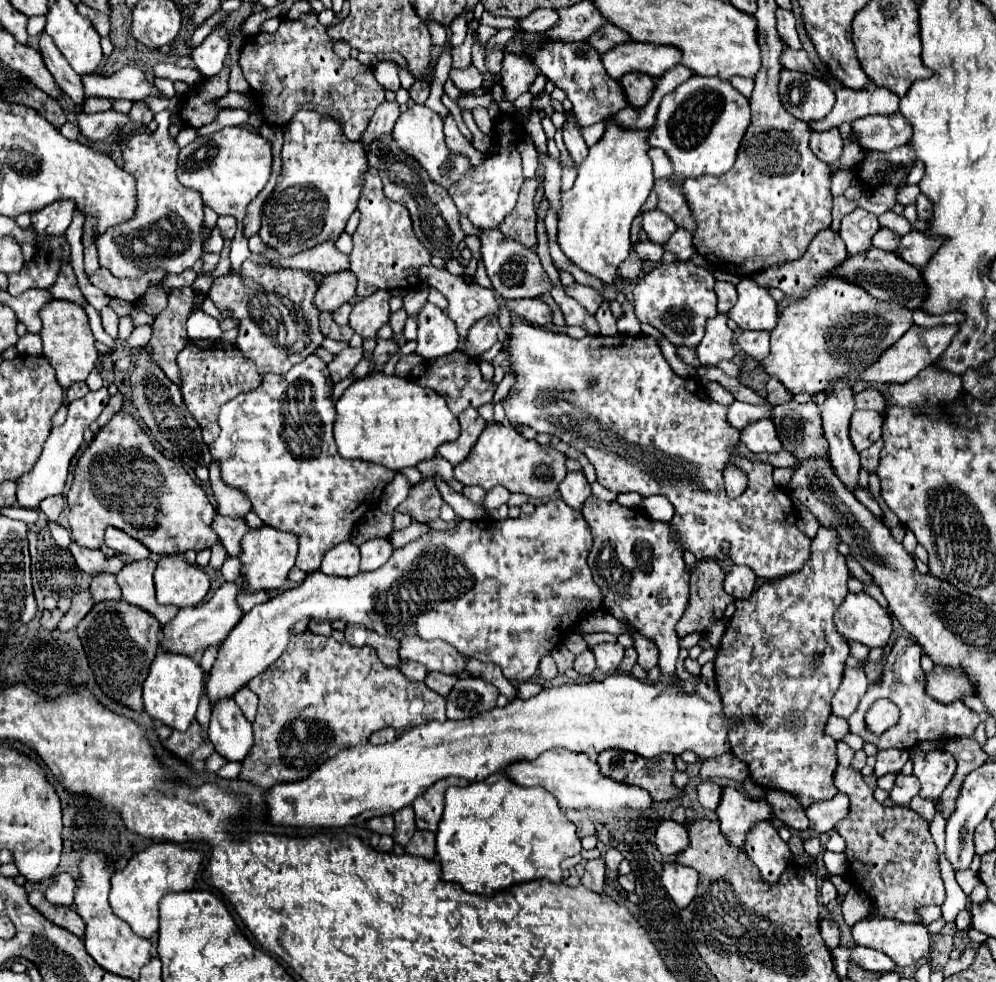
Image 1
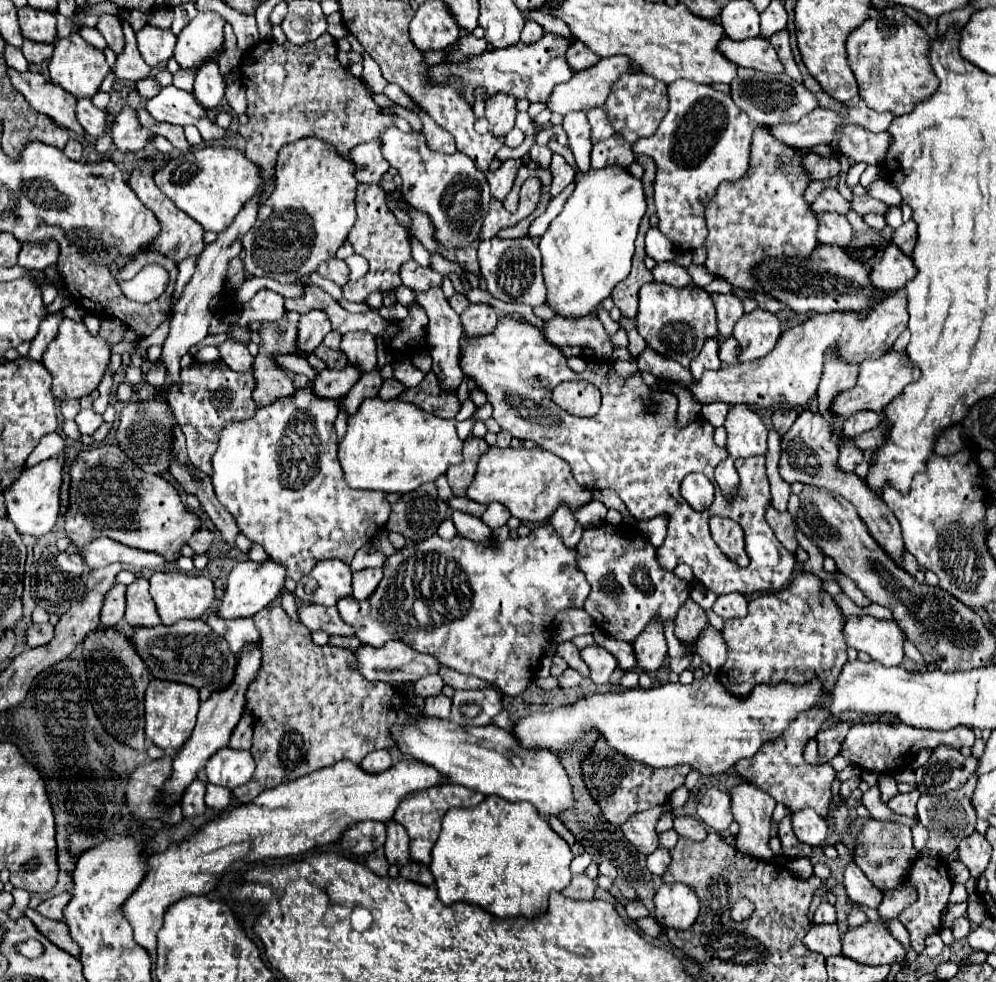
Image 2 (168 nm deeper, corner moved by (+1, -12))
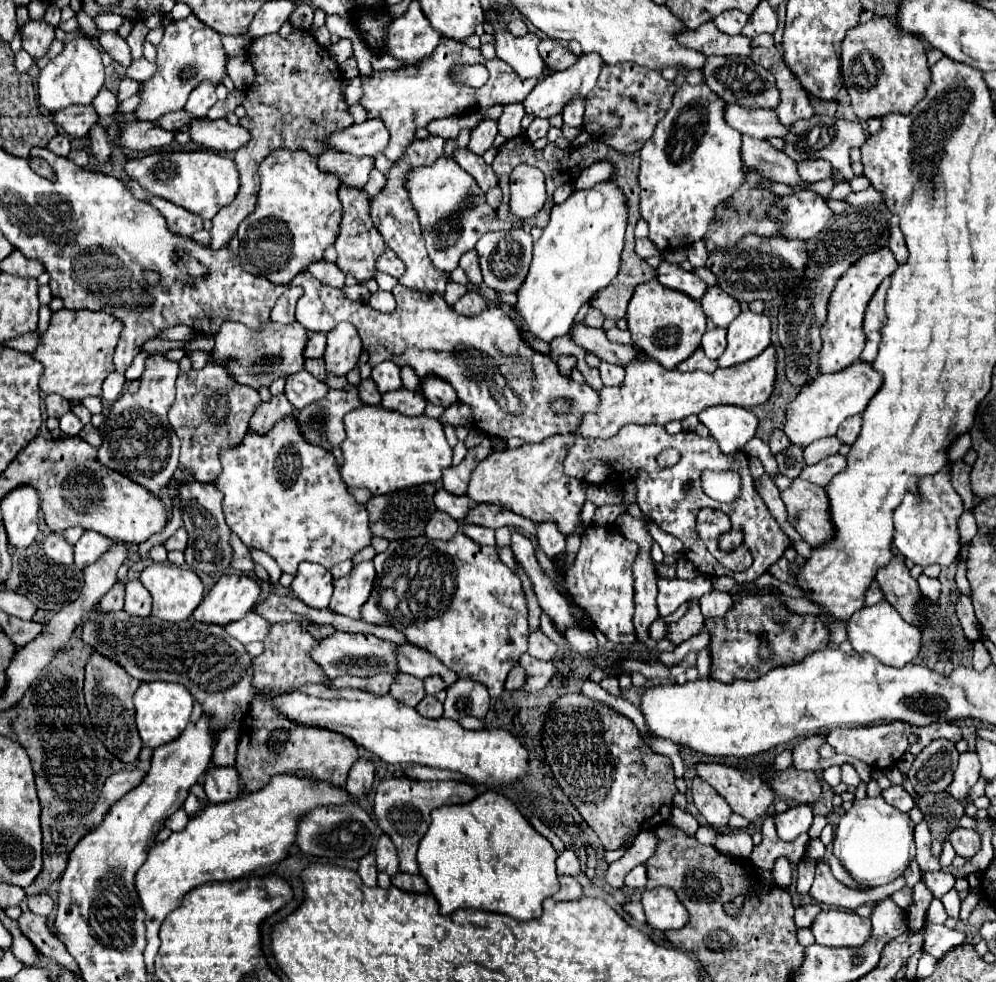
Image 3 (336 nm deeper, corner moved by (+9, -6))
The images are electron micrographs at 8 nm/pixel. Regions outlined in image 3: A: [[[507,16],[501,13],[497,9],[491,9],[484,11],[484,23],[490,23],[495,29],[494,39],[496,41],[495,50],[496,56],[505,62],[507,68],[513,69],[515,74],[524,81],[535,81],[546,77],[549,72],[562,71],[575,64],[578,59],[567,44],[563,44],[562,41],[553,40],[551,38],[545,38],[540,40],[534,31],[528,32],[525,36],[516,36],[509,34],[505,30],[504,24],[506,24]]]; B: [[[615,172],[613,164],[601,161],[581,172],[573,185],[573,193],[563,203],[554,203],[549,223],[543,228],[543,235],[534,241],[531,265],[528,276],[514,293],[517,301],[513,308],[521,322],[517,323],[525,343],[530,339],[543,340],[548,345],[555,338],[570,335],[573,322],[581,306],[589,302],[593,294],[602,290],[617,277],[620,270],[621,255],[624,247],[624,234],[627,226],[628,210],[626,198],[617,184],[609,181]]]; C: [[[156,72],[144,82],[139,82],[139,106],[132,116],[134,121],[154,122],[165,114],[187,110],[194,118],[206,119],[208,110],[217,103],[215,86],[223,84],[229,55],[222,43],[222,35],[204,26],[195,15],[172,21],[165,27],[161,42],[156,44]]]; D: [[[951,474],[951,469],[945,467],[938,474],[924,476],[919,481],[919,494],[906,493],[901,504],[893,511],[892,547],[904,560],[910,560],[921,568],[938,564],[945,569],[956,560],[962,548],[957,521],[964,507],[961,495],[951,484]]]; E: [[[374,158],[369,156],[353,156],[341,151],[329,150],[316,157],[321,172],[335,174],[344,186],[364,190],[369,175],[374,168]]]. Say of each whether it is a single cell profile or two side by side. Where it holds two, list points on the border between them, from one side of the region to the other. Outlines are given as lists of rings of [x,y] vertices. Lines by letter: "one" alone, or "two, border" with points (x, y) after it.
A: two, border (540, 40), (537, 45), (538, 54), (546, 63), (549, 71)
B: two, border (608, 181), (599, 181), (593, 187), (574, 191)
C: two, border (214, 86), (208, 80), (201, 81), (189, 93), (185, 108)
D: one
E: one

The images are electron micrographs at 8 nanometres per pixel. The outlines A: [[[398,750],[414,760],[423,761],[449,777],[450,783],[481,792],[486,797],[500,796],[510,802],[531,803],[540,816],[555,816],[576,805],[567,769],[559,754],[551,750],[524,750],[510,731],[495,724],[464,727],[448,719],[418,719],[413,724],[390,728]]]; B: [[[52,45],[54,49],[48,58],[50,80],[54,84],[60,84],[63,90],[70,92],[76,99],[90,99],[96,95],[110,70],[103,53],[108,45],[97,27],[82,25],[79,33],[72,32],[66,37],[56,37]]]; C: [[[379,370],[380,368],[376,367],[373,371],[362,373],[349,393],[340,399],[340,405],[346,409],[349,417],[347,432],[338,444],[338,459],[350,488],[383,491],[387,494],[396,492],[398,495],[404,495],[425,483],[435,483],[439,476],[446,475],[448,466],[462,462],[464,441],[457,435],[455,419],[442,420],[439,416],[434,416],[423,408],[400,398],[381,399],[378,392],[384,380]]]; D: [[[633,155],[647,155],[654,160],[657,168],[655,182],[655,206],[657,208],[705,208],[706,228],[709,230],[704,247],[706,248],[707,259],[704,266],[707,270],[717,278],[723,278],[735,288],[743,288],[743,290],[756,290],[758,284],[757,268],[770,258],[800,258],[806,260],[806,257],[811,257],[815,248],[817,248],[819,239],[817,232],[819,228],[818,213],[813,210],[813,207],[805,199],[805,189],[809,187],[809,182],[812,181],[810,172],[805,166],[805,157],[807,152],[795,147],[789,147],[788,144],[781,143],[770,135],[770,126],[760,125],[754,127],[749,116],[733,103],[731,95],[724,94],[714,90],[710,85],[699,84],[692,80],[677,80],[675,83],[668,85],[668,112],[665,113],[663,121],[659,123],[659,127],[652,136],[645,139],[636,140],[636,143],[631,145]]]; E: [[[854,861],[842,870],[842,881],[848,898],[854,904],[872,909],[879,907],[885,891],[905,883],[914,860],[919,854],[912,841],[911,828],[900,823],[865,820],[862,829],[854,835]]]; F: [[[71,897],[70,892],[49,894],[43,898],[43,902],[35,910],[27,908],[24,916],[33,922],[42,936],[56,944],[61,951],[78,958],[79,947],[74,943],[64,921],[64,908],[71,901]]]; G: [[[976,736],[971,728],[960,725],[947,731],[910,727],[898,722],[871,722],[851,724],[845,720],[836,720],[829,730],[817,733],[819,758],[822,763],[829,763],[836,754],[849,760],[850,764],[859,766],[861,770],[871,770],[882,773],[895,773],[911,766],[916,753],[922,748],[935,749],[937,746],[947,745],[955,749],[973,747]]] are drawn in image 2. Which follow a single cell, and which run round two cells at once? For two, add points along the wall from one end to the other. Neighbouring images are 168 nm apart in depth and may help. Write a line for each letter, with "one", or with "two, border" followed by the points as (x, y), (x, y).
A: one
B: two, border (77, 33), (90, 43), (102, 51)
C: two, border (377, 395), (367, 397), (349, 415)
D: two, border (754, 127), (751, 132), (746, 171), (734, 181), (722, 182), (705, 207)
E: two, border (854, 860), (854, 863), (860, 870), (883, 893)
F: two, border (35, 909), (46, 917), (63, 921)
G: two, border (852, 724), (840, 743), (839, 753)

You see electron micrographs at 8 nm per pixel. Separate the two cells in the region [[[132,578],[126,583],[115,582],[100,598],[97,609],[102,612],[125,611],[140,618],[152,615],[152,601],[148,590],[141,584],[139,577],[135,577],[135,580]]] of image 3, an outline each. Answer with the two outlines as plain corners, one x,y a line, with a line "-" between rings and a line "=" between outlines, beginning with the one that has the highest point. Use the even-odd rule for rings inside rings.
139,577
126,581
126,595
124,598
124,611
131,616
145,618
152,615
152,601
148,590
141,584
=
115,582
110,590
100,598
97,609
102,612
124,611
126,583

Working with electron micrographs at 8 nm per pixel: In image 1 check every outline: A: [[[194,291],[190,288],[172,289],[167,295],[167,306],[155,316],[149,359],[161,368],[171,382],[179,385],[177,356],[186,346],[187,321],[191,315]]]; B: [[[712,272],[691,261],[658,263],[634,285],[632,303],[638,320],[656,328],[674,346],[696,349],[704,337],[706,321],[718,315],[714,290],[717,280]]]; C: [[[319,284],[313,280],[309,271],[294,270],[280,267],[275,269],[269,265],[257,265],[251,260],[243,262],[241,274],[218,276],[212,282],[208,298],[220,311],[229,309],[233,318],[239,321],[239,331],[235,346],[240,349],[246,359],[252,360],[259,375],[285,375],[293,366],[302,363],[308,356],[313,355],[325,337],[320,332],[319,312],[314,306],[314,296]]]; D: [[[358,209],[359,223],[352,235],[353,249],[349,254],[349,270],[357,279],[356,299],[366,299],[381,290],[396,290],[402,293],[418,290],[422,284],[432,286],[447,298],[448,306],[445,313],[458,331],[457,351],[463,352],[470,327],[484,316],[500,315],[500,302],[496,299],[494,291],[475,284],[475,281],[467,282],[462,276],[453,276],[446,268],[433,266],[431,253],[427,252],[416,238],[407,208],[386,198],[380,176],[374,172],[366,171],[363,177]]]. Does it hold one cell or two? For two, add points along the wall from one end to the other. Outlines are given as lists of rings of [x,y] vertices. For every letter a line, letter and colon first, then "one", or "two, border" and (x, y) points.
A: one
B: one
C: one
D: two, border (430, 263), (424, 264), (417, 271), (417, 276), (422, 283)

